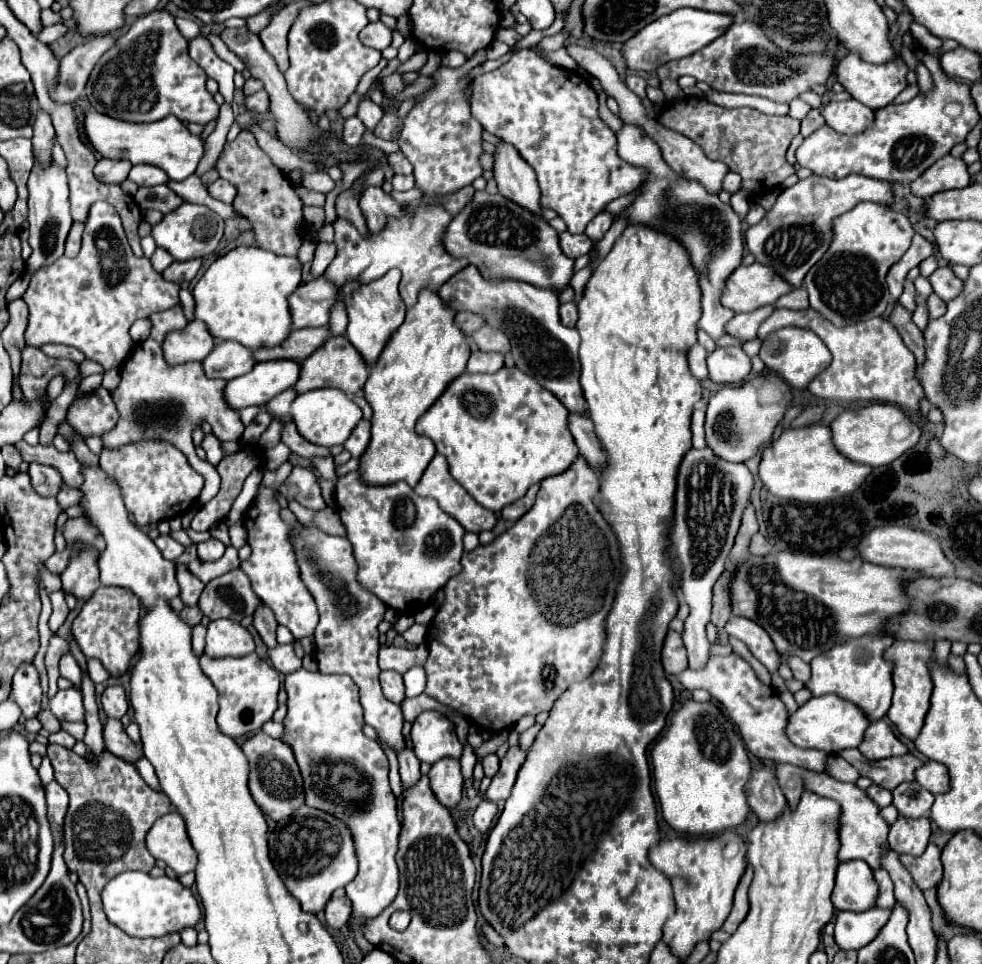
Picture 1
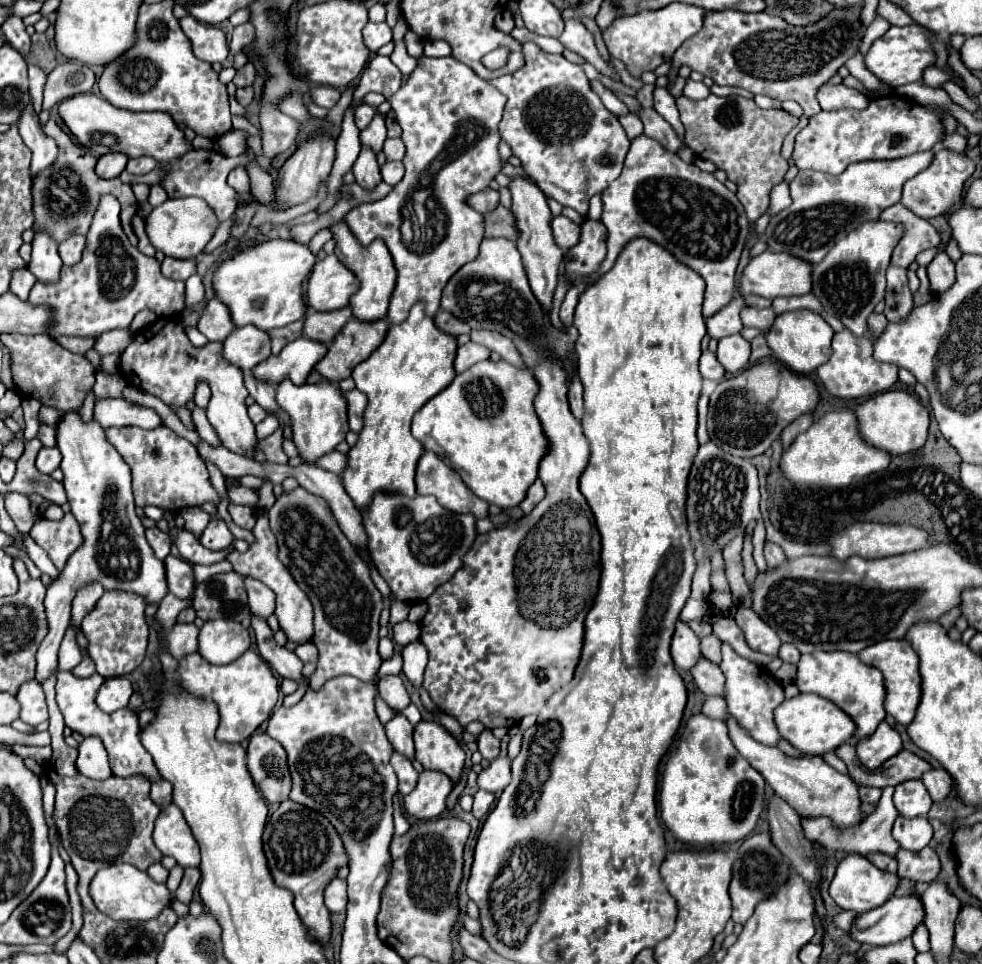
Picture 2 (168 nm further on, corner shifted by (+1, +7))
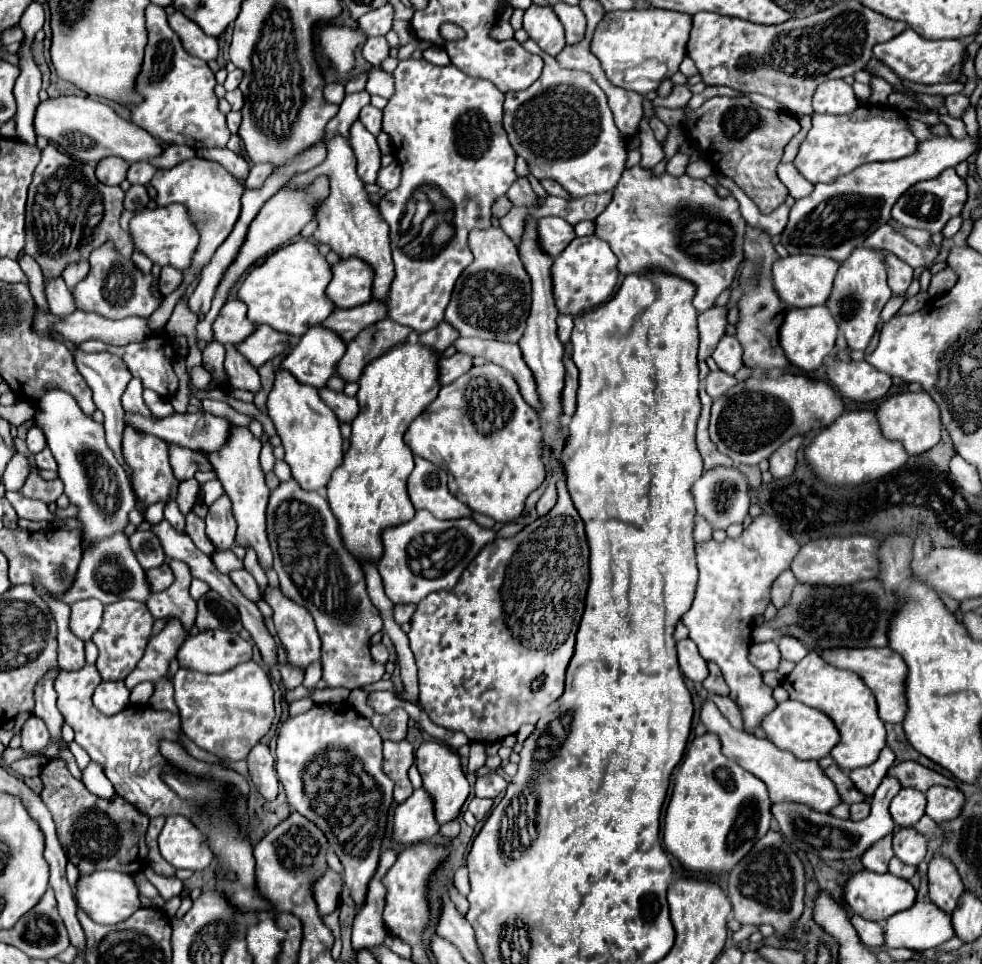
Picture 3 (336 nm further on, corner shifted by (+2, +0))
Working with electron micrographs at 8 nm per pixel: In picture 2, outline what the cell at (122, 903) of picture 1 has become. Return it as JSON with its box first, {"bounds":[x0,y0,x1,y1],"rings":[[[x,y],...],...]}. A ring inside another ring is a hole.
{"bounds":[90,864,172,922],"rings":[[[112,864],[98,870],[98,874],[90,884],[90,896],[96,908],[106,916],[110,916],[112,920],[136,920],[136,922],[156,918],[172,902],[172,892],[166,888],[166,884],[154,882],[146,872],[130,864]]]}

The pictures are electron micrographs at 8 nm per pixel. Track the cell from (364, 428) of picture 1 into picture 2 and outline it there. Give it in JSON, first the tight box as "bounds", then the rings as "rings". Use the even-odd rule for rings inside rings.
{"bounds":[344,390,366,434],"rings":[[[360,390],[344,392],[344,398],[348,400],[348,422],[350,430],[360,434],[362,424],[364,424],[364,410],[366,410],[366,396]]]}

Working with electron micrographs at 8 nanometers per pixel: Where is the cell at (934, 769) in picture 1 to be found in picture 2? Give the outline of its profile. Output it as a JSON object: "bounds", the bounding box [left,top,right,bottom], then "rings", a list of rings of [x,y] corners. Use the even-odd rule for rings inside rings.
{"bounds":[922,768,952,800],"rings":[[[932,768],[922,776],[924,786],[928,788],[932,800],[942,800],[952,790],[952,778],[944,768]]]}

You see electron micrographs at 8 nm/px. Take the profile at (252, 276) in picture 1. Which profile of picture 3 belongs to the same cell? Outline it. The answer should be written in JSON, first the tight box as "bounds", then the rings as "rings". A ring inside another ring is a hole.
{"bounds":[239,239,335,337],"rings":[[[301,239],[281,247],[261,265],[253,267],[239,289],[239,299],[245,301],[249,309],[247,317],[253,323],[267,323],[277,331],[301,337],[309,327],[323,323],[333,313],[335,305],[325,295],[329,281],[331,265],[327,263],[325,255],[319,253],[311,239]]]}

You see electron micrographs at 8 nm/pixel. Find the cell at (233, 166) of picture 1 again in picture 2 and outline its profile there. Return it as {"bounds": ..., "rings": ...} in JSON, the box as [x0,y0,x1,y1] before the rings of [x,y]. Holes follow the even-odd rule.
{"bounds":[214,128,248,156],"rings":[[[232,128],[230,132],[216,138],[214,150],[218,150],[222,156],[240,156],[240,154],[244,154],[248,150],[248,132]]]}

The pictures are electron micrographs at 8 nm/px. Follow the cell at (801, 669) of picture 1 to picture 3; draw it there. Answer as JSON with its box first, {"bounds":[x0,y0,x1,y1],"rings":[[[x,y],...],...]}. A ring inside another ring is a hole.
{"bounds":[779,635,809,661],"rings":[[[783,635],[781,639],[779,639],[779,651],[781,651],[781,657],[783,659],[789,659],[789,661],[801,661],[809,651],[807,651],[807,647],[799,641],[799,639],[795,639],[795,637],[789,637],[789,635]]]}

